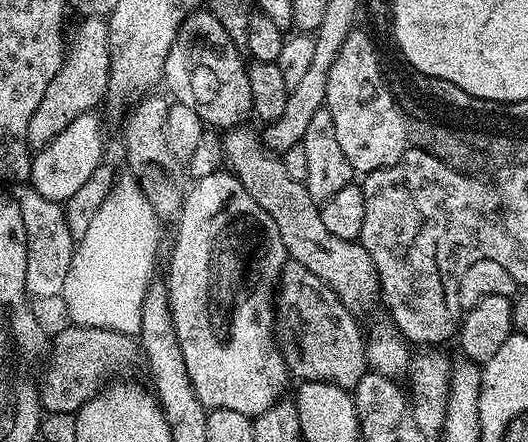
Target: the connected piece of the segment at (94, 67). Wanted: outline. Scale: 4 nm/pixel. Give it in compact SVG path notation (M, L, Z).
M83 17L75 29L75 38L70 38L65 49L63 66L57 75L53 75L53 83L49 83L44 98L41 99L37 111L33 111L33 119L29 121L27 141L32 150L44 149L73 119L92 112L99 100L107 97L109 85L109 27L107 17Z

